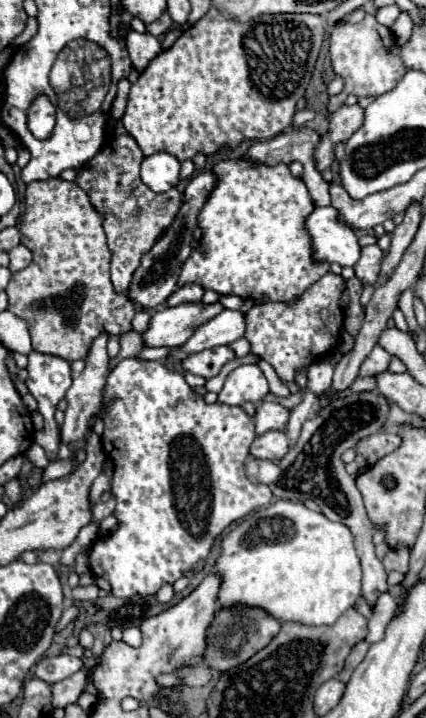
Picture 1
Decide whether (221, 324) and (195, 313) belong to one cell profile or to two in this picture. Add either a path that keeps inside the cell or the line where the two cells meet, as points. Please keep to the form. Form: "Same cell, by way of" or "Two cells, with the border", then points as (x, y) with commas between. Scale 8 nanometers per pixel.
Two cells, with the border (175, 348), (184, 345), (201, 324), (214, 319), (216, 315), (225, 311), (225, 309)

